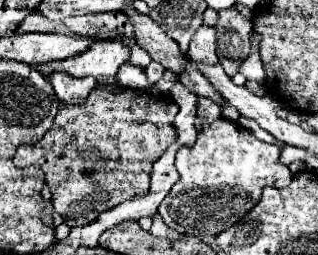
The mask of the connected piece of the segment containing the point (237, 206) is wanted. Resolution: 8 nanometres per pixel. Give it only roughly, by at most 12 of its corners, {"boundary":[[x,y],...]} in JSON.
{"boundary":[[218,118],[176,154],[158,208],[216,236],[290,184],[280,148]]}

